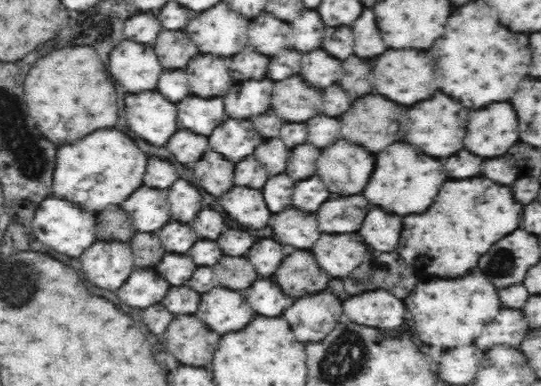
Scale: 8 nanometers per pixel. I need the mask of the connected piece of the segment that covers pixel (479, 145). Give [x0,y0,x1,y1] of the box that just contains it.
[465,102,519,158]

